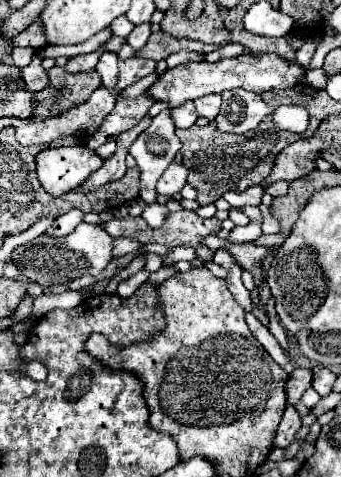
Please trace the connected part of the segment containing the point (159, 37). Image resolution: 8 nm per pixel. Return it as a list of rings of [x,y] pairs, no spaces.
[[[160,30],[160,32],[154,32],[150,36],[150,40],[146,42],[146,46],[136,50],[134,54],[158,62],[158,60],[164,60],[170,54],[182,50],[182,48],[194,50],[194,52],[200,52],[200,54],[208,54],[208,52],[214,50],[214,46],[208,46],[208,44],[202,44],[202,42],[196,42],[196,40],[186,40],[186,38],[172,38],[170,34],[164,34]]]

